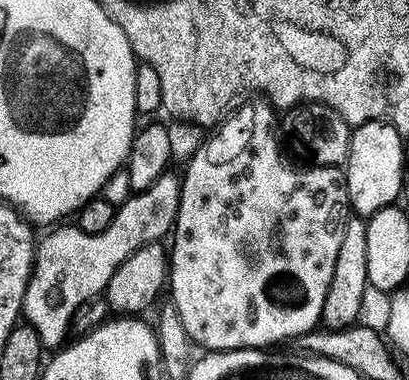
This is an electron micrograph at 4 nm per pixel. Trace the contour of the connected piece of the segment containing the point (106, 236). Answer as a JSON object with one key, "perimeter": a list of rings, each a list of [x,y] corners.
{"perimeter":[[[168,174],[157,178],[157,182],[143,192],[128,195],[123,204],[116,207],[113,222],[109,222],[101,234],[85,234],[78,226],[59,226],[38,241],[21,316],[37,330],[44,349],[58,349],[68,339],[77,306],[106,293],[109,278],[113,278],[117,266],[121,266],[133,250],[162,241],[162,236],[166,237],[174,229],[175,215],[179,213],[180,183],[178,175]]]}

